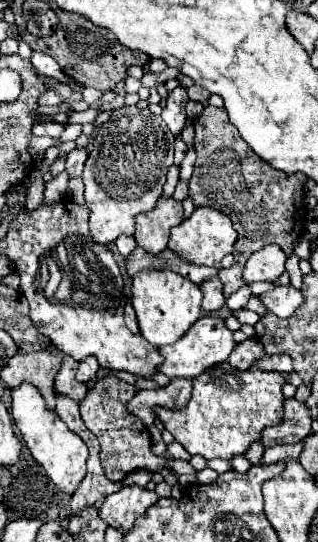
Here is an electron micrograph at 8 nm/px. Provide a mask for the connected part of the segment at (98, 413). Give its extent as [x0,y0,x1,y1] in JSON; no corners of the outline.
[79,375,169,481]

